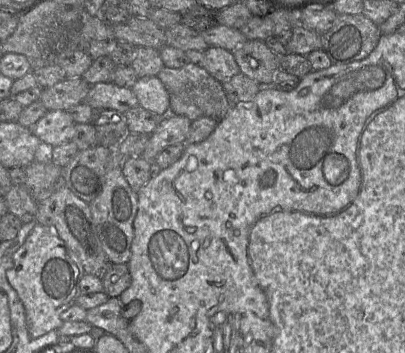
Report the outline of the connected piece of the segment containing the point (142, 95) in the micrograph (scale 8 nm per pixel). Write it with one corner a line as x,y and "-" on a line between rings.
157,76
138,78
131,89
139,106
159,117
171,114
168,93

